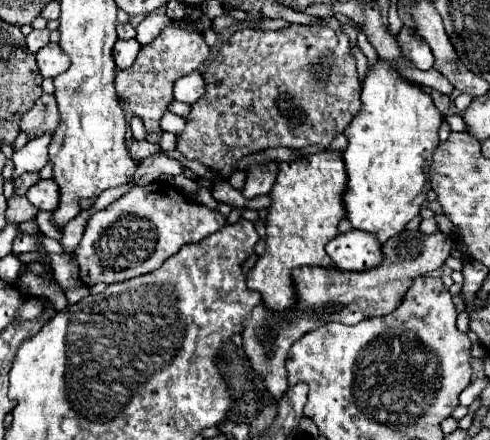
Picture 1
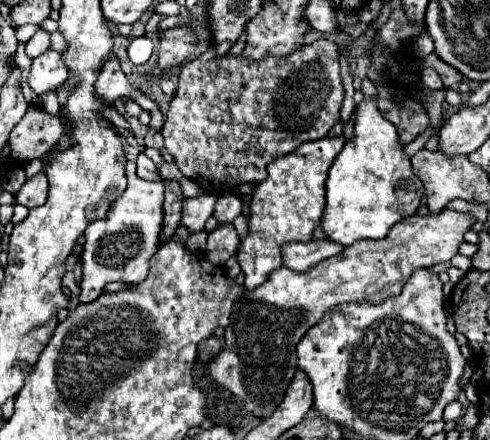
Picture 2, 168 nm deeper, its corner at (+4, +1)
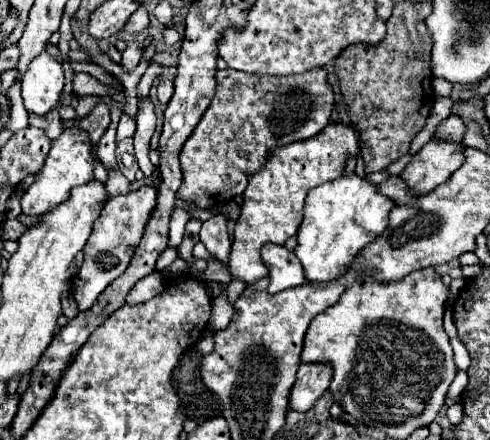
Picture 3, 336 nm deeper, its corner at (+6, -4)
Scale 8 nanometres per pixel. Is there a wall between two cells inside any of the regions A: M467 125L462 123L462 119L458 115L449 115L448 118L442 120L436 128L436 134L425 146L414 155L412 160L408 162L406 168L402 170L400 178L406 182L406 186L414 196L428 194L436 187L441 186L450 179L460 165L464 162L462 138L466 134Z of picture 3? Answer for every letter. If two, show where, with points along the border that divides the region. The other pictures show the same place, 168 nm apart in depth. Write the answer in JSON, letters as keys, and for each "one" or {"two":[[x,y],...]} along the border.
{"A":{"two":[[434,139],[448,140],[461,143]]}}

